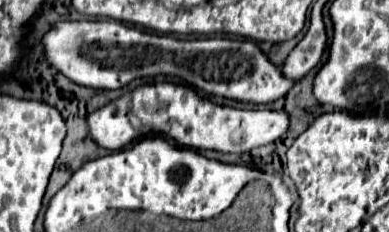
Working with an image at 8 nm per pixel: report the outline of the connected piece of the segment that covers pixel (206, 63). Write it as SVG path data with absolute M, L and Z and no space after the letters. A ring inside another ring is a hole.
M61 21L53 31L43 37L45 55L55 69L59 69L73 83L81 83L93 89L123 89L131 81L141 77L157 77L157 75L173 75L183 83L199 89L207 95L225 97L251 105L267 105L287 95L293 87L291 79L285 79L277 65L269 63L269 59L261 53L261 49L253 41L235 41L235 39L191 39L179 41L167 35L145 33L135 27L125 27L119 21Z

